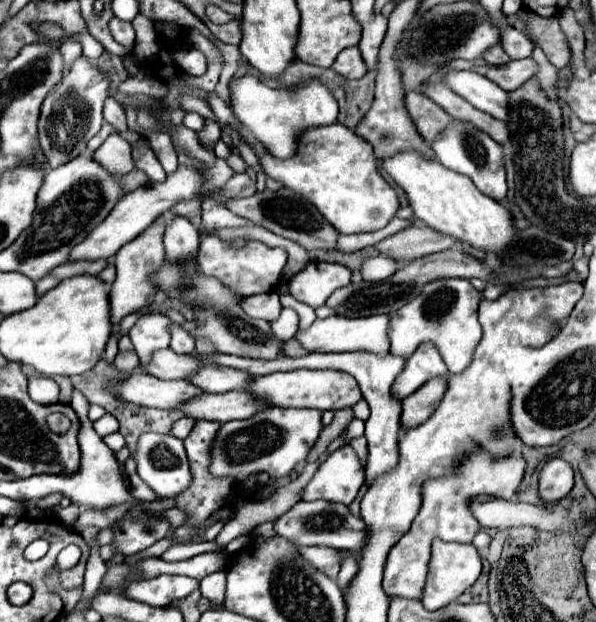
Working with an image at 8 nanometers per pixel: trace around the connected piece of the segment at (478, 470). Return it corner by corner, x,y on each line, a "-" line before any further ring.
469,450
465,458
461,458
457,470
445,478
431,478
421,488
421,510
415,516
409,532
391,548
383,574
383,590
389,598
409,598
421,600
427,564
431,558
431,542
435,538
459,538
461,544
471,544
473,536
481,528
469,510
469,502
481,494
497,496
503,500
511,500
525,476
525,460
519,452
505,454
505,458
495,460
491,454
483,450

